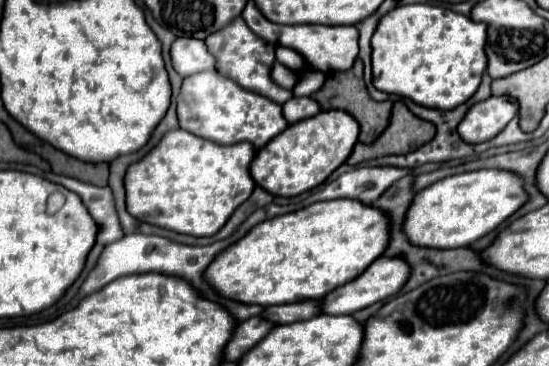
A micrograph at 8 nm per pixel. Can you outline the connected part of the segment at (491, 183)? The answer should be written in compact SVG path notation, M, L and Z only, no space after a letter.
M478 169L470 173L460 173L440 179L434 185L416 193L416 199L408 209L404 231L410 243L416 245L440 249L466 247L500 227L528 201L530 195L524 189L524 179L514 171Z

